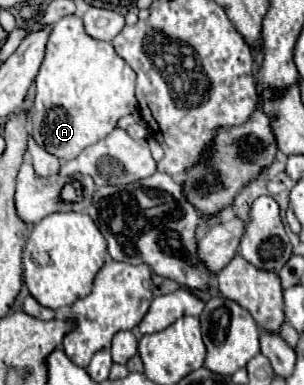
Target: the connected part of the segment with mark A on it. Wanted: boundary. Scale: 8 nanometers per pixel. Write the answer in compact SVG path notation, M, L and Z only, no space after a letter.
M64 16L52 26L46 56L34 84L32 136L36 144L60 160L76 158L86 146L106 138L122 116L138 110L134 84L134 70L118 56L112 42L90 38L82 18Z

